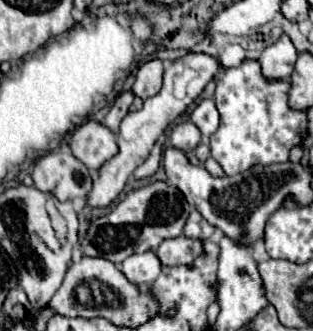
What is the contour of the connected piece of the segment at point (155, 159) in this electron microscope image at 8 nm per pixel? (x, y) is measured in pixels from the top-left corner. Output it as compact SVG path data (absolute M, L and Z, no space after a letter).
M157 143L157 145L153 147L149 159L147 159L143 165L139 165L139 167L135 169L135 173L133 173L135 179L145 179L145 177L155 175L155 171L159 169L159 163L161 163L161 145Z

